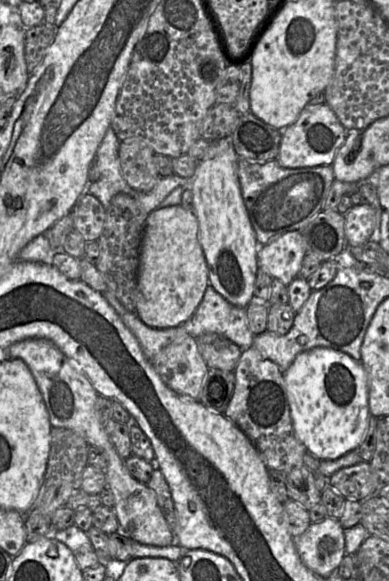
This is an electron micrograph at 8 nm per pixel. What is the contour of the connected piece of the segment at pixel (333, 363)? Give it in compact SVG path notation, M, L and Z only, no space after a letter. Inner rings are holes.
M316 347L298 354L283 377L293 429L307 452L322 461L359 448L371 416L368 377L360 361L339 350Z

